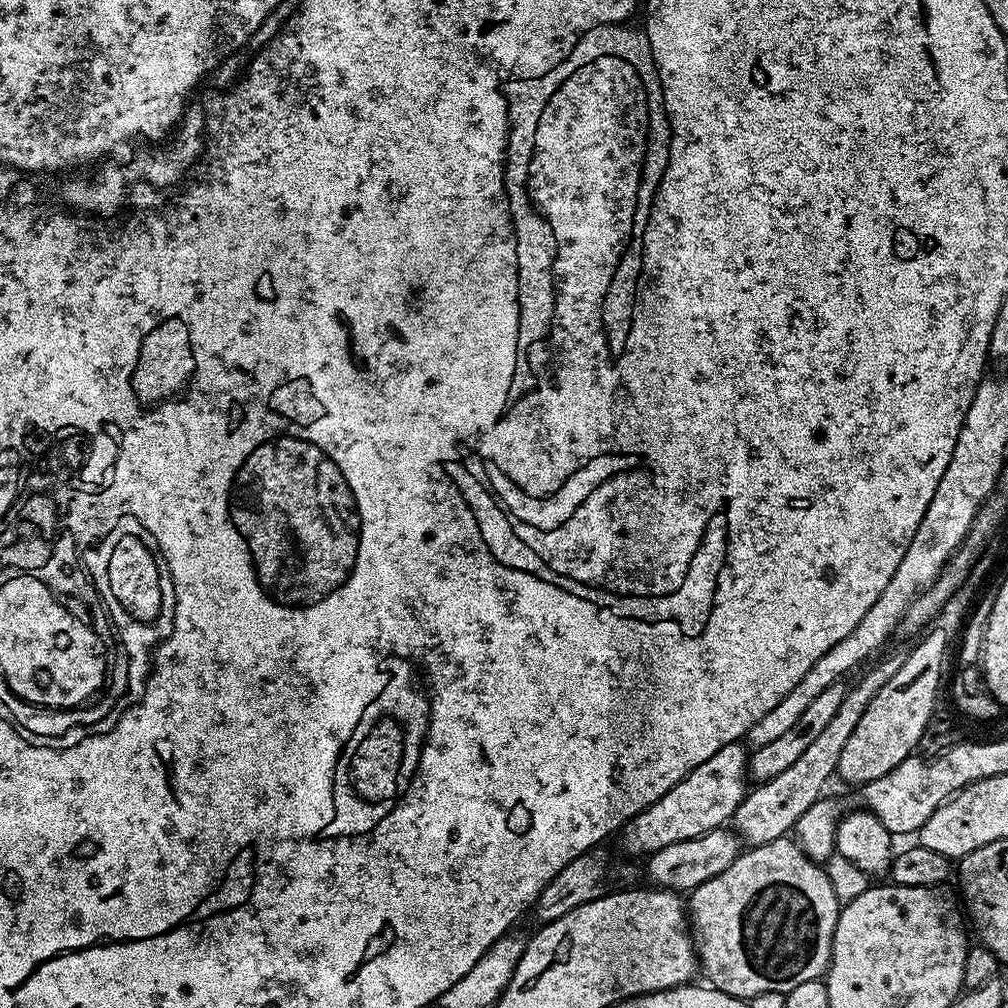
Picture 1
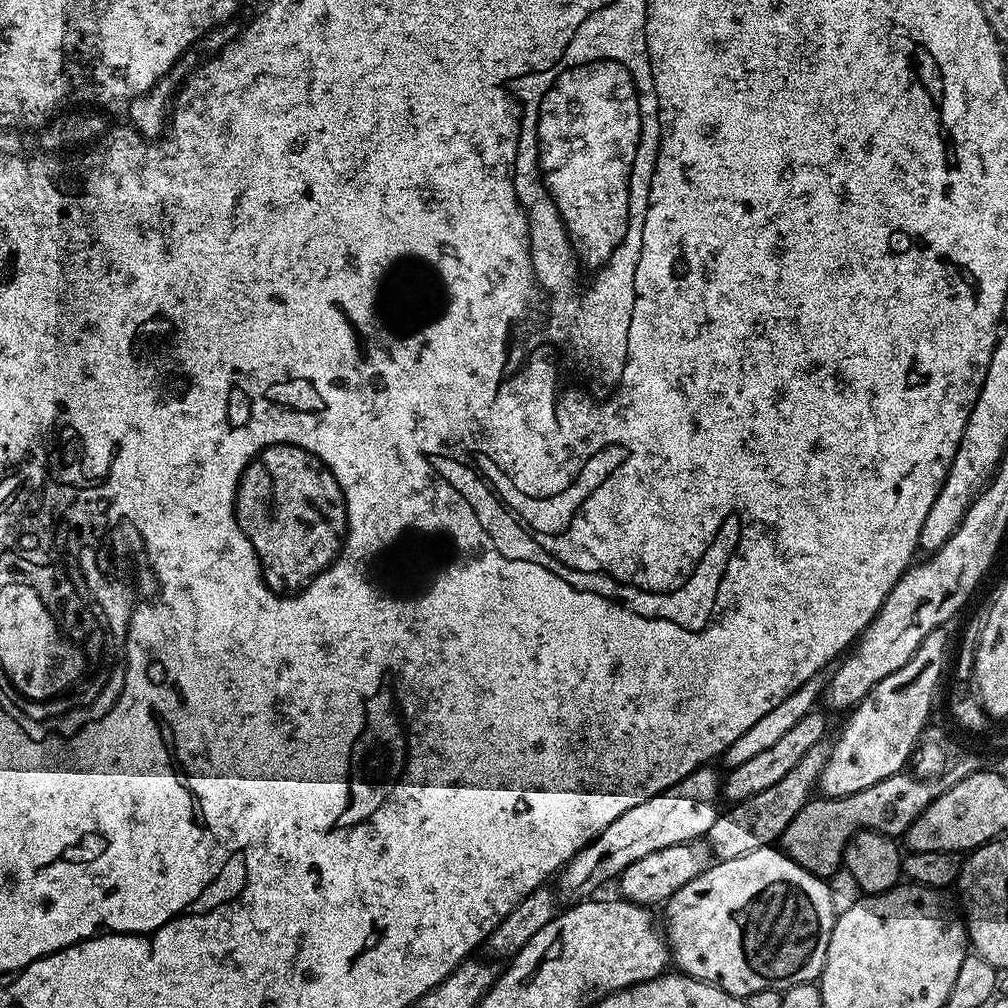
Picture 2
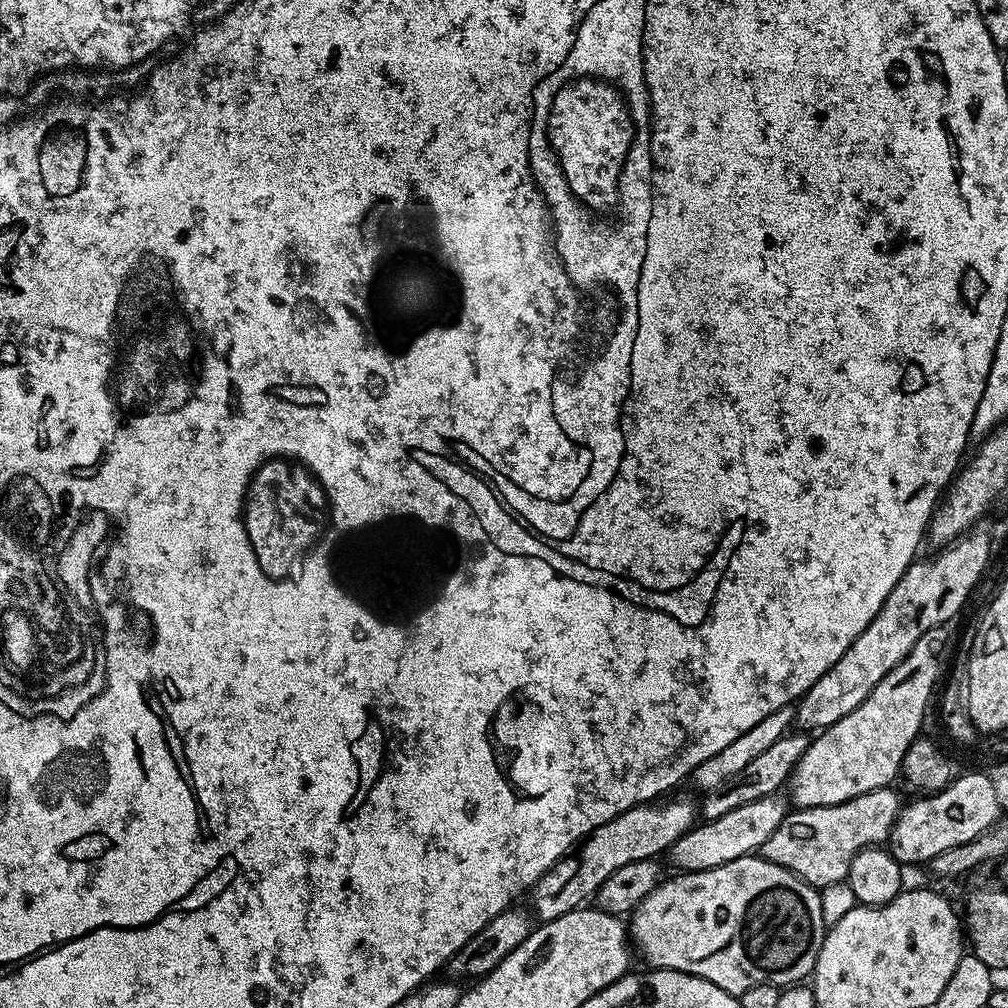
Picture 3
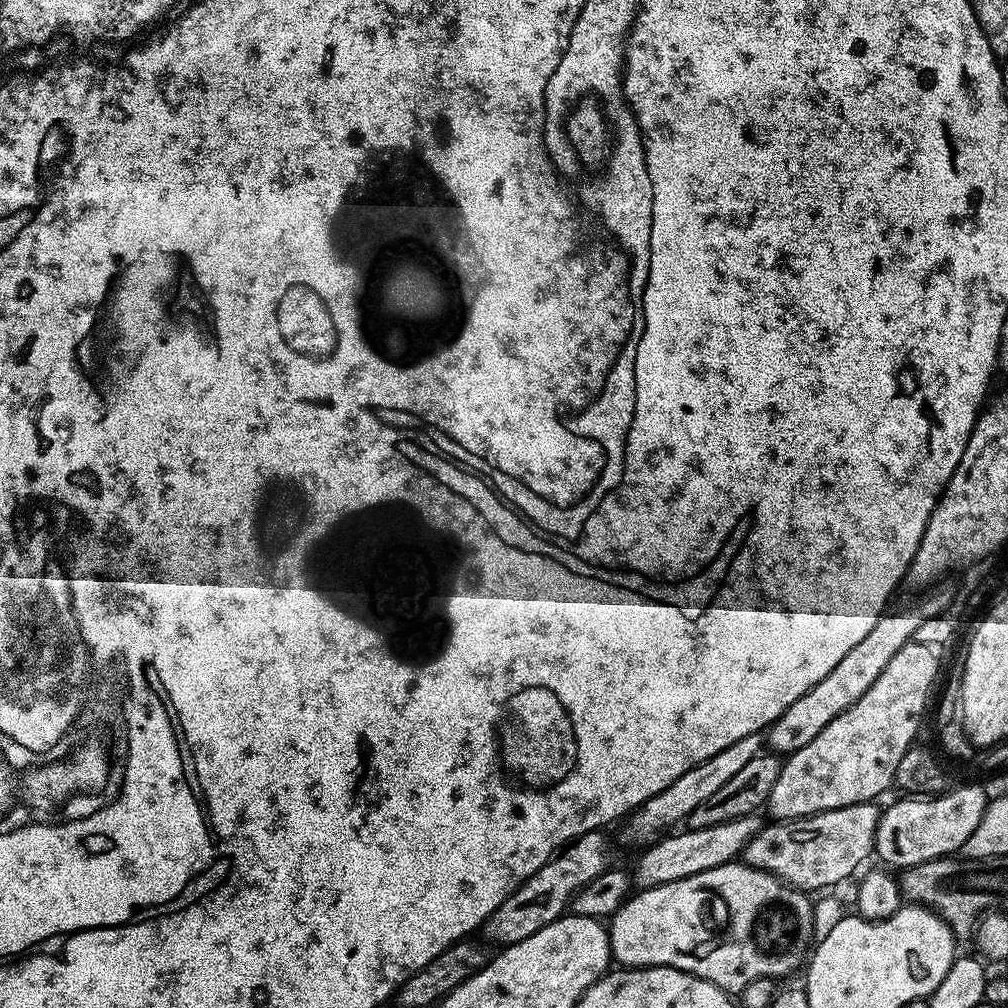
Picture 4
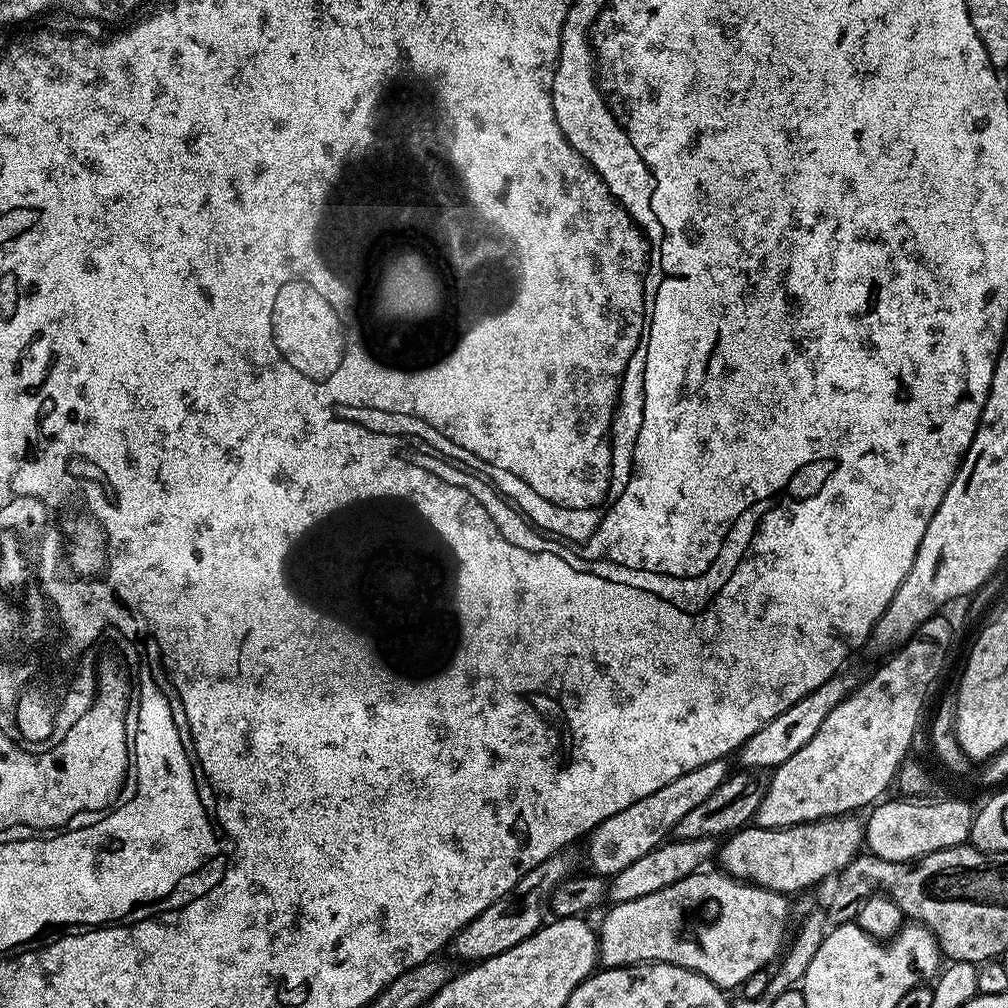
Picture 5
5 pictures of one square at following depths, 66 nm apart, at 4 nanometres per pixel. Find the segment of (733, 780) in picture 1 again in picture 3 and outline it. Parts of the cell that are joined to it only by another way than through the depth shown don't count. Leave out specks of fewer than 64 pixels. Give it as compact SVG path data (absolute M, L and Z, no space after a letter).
M667 800L639 804L636 808L626 810L621 816L595 828L575 851L550 866L550 870L546 870L546 874L542 874L542 878L530 890L530 908L535 919L543 922L562 918L562 914L587 905L602 882L614 874L614 870L627 866L629 862L659 857L659 852L667 853L672 844L689 832L698 820L697 805L695 808L688 800Z

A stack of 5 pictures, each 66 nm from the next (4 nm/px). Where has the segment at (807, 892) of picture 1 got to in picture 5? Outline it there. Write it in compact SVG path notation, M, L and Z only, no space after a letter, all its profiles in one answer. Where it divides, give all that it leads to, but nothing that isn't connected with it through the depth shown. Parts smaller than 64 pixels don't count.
M701 870L682 878L682 882L666 886L666 890L646 894L646 898L612 904L604 921L598 924L599 963L604 968L627 968L629 964L673 964L702 974L721 990L744 983L747 985L767 964L775 965L786 948L784 935L788 932L788 919L792 916L789 897L746 880L736 880L723 870L708 871Z

